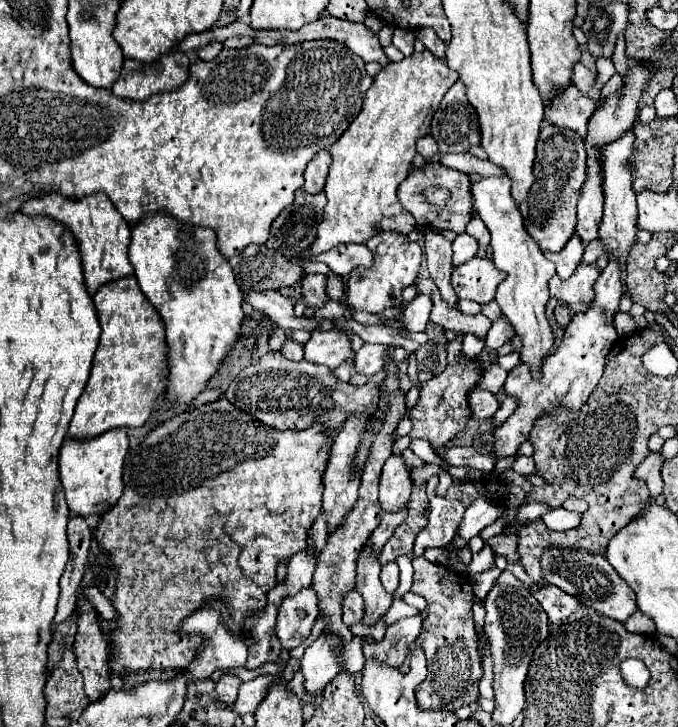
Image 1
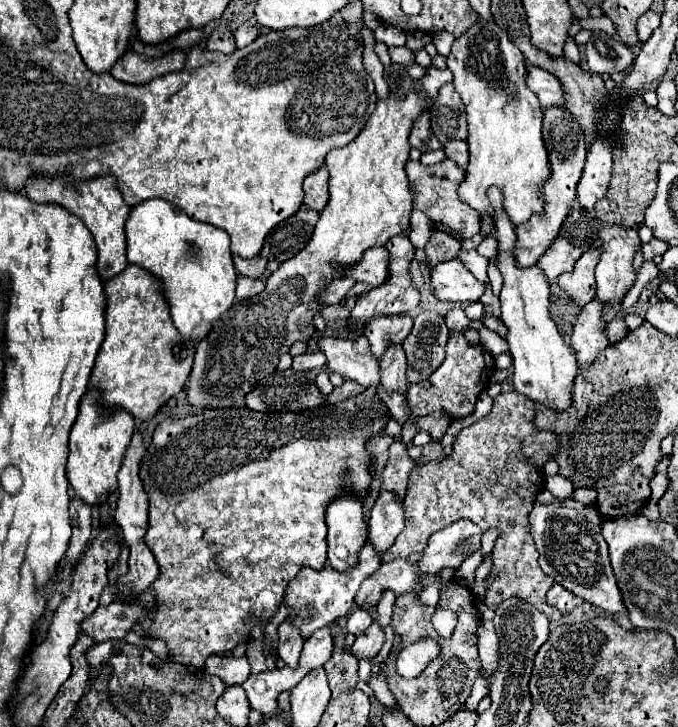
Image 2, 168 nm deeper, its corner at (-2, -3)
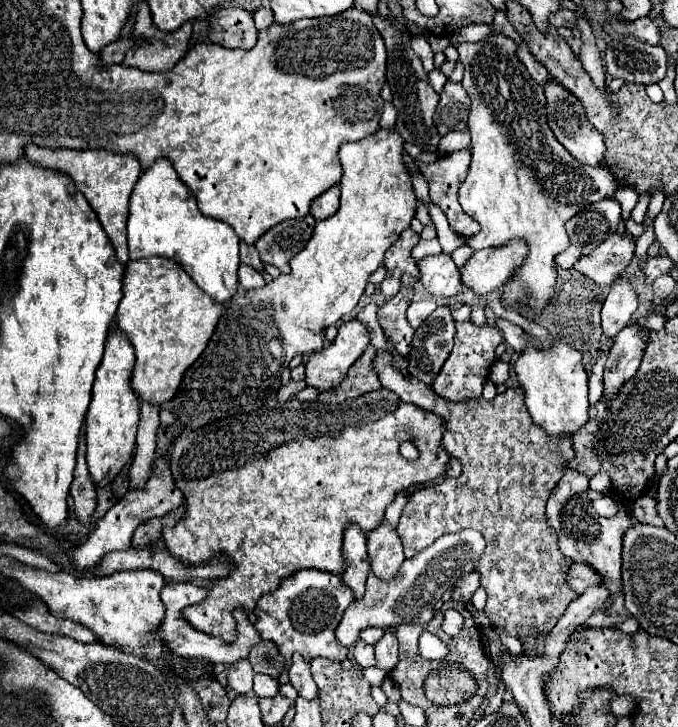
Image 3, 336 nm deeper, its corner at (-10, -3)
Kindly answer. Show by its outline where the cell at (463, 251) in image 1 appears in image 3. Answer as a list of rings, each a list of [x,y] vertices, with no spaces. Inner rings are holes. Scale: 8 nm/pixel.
[[[490,34],[486,40],[478,44],[460,44],[458,54],[460,62],[464,64],[464,80],[462,86],[466,88],[472,106],[468,118],[468,130],[472,134],[472,164],[466,180],[460,186],[460,204],[474,220],[480,222],[482,230],[476,236],[470,236],[466,242],[474,250],[500,246],[510,238],[524,238],[528,242],[528,258],[524,260],[522,268],[516,270],[514,278],[508,282],[508,292],[504,292],[504,302],[508,308],[522,308],[530,306],[534,310],[542,310],[552,292],[556,282],[556,268],[554,258],[562,250],[568,248],[568,234],[564,224],[584,206],[592,204],[594,200],[602,200],[610,196],[616,188],[614,178],[608,170],[600,166],[584,166],[578,164],[570,152],[554,138],[546,122],[546,96],[544,88],[532,80],[526,72],[526,66],[516,56],[518,44],[504,36],[504,34]]]

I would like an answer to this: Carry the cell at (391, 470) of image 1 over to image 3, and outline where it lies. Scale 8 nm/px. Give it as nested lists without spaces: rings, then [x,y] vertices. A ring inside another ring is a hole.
[[[384,520],[378,528],[370,530],[366,538],[372,574],[382,580],[390,580],[404,562],[402,540],[398,536],[398,530]]]

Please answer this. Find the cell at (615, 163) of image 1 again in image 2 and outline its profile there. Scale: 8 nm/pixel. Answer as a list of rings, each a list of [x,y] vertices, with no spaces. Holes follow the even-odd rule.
[[[602,222],[600,226],[602,226],[600,240],[604,240],[604,246],[602,246],[604,252],[596,266],[596,298],[604,306],[616,306],[616,304],[622,304],[622,298],[636,282],[636,272],[632,268],[632,260],[634,260],[636,248],[640,246],[640,238],[638,238],[636,228],[624,228],[624,226],[614,226],[614,224],[606,224],[606,222]]]

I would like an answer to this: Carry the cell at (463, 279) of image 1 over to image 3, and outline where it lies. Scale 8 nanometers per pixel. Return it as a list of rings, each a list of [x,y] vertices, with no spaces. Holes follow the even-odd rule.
[[[448,254],[426,256],[420,264],[420,280],[436,298],[454,298],[464,292],[460,268]]]

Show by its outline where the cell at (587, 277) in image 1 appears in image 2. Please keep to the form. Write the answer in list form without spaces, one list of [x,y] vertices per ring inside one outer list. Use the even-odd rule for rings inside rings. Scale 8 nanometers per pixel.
[[[602,248],[584,252],[574,264],[572,272],[564,272],[556,280],[560,288],[564,288],[570,294],[570,298],[582,306],[594,298],[594,268],[598,264],[600,254],[602,254]]]

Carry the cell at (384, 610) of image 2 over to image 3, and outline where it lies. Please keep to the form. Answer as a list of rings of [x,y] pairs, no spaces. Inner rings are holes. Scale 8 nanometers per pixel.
[[[386,628],[384,636],[378,640],[378,644],[374,648],[376,648],[376,660],[378,660],[376,666],[390,672],[398,664],[398,640],[396,640],[396,634],[390,628]]]

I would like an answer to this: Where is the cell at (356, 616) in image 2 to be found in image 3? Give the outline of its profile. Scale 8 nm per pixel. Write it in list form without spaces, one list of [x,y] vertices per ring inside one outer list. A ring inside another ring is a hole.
[[[364,628],[360,632],[360,640],[366,644],[376,644],[384,634],[384,628]]]

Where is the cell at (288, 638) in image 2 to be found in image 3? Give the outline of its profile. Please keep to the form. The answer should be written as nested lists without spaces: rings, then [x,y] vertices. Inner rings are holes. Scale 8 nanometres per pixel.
[[[298,652],[292,656],[292,664],[290,664],[288,676],[290,676],[292,686],[298,690],[298,694],[302,698],[306,698],[306,700],[316,698],[318,688],[316,688],[312,676],[310,676],[310,664],[306,664],[306,660],[302,660],[302,656],[298,656]]]

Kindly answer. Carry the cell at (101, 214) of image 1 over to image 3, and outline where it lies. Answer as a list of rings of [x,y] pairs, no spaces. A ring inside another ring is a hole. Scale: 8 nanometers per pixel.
[[[26,144],[26,158],[46,170],[62,172],[70,176],[76,188],[84,194],[92,210],[96,212],[104,232],[108,234],[112,246],[116,248],[118,262],[126,264],[128,258],[128,244],[126,244],[126,220],[128,220],[128,202],[134,190],[134,184],[140,178],[140,162],[134,160],[132,154],[108,154],[104,150],[50,150],[38,148],[34,144]]]

